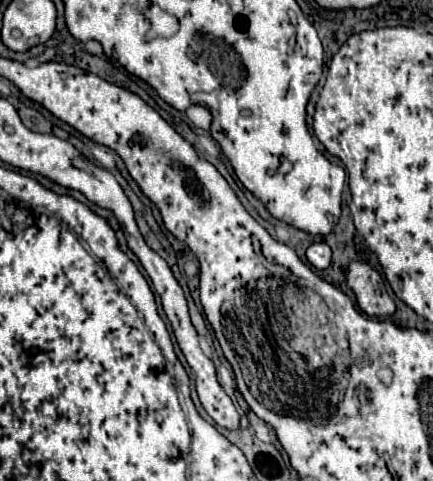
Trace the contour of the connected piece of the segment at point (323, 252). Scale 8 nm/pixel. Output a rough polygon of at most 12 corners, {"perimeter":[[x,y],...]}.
{"perimeter":[[325,243],[309,245],[307,261],[319,271],[331,263],[331,249]]}

